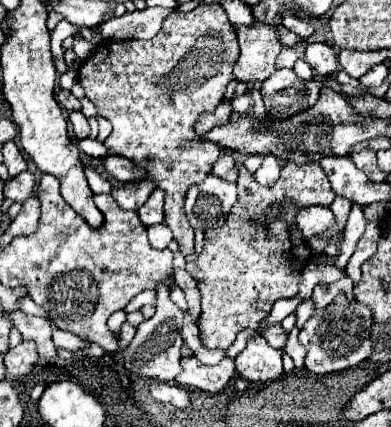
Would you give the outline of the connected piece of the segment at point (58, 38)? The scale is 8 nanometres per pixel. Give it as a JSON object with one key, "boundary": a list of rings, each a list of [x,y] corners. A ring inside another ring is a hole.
{"boundary":[[[64,20],[64,22],[60,22],[58,26],[56,26],[56,36],[52,34],[52,54],[54,54],[54,58],[58,58],[58,56],[62,56],[64,54],[64,50],[62,50],[62,40],[64,38],[68,38],[68,36],[72,36],[72,34],[76,34],[80,28],[76,28],[76,26],[72,26],[70,22]],[[54,46],[58,46],[58,52],[54,50]]]}

